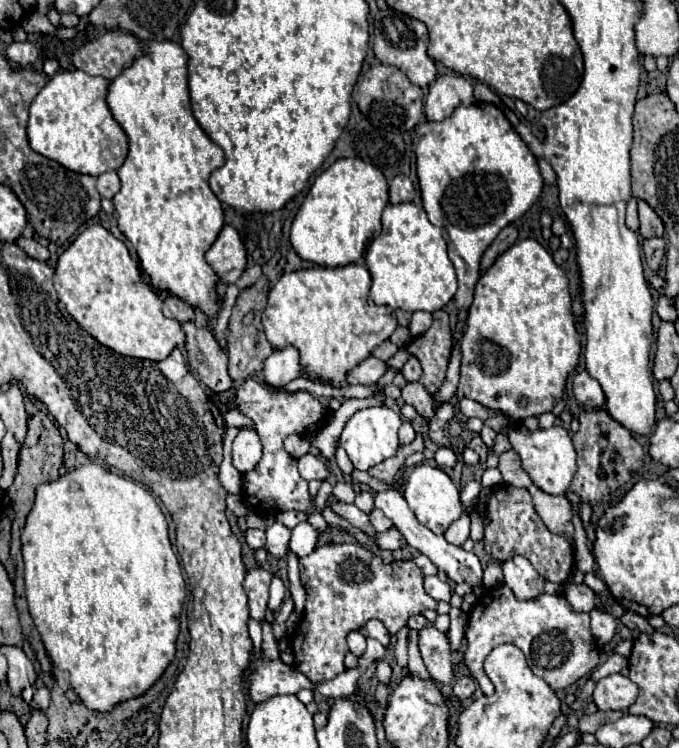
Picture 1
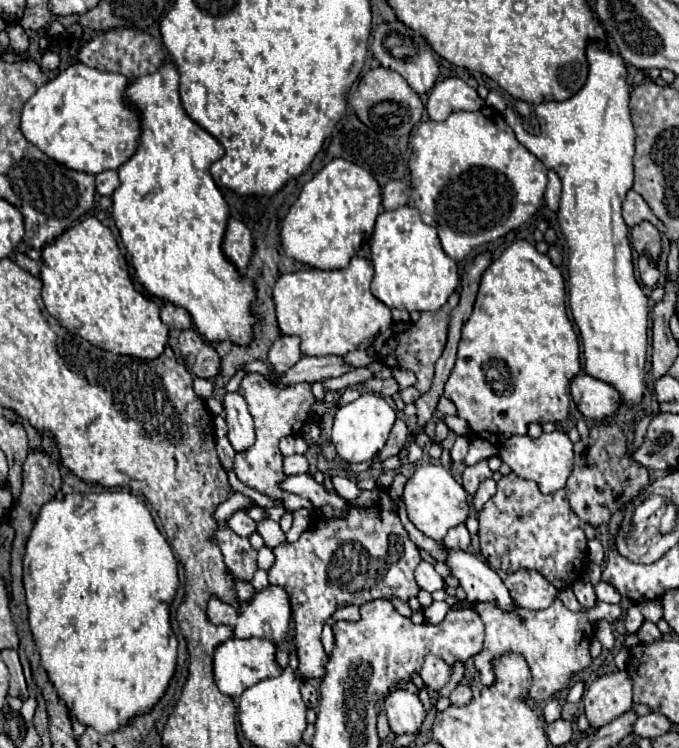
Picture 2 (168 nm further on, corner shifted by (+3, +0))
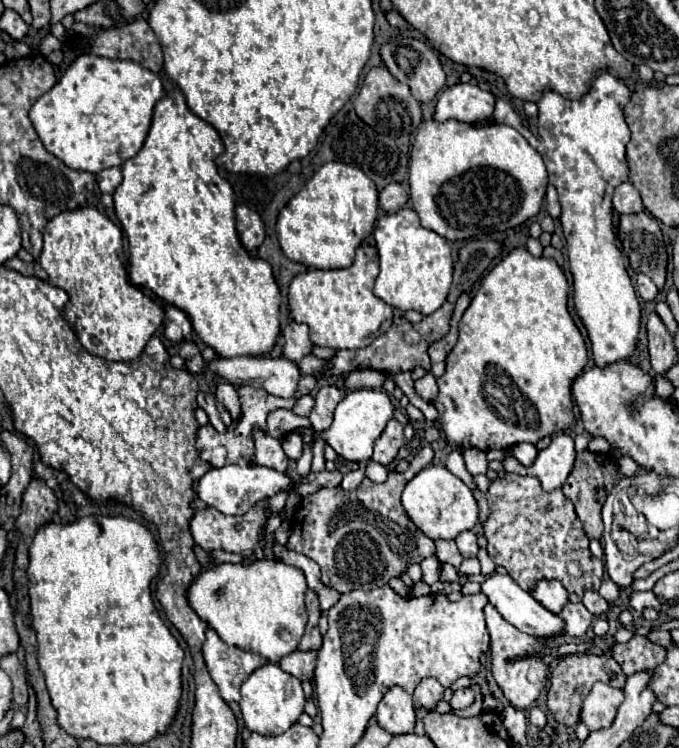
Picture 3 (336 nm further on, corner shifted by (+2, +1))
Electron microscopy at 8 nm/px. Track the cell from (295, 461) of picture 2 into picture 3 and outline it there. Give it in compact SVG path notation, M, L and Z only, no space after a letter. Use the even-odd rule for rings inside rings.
M257 431L257 439L255 439L255 459L259 465L277 471L287 471L289 467L289 457L285 455L281 441L269 435L261 435L261 431Z

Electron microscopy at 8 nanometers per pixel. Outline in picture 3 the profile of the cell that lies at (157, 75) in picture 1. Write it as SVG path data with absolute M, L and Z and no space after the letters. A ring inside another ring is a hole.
M173 89L169 91L157 105L155 105L155 111L153 111L153 123L151 123L151 135L147 135L145 139L145 145L141 147L141 151L137 153L137 157L131 157L123 163L121 171L123 171L123 181L121 185L117 187L115 195L113 195L113 201L115 201L115 213L117 213L117 219L121 221L123 225L123 231L127 233L127 239L129 239L129 253L131 253L131 269L129 269L129 277L131 277L131 283L133 285L139 285L139 287L145 287L145 289L151 289L157 297L161 297L163 301L175 305L175 307L181 307L181 311L185 311L193 323L193 329L195 333L199 335L199 339L213 347L221 357L237 357L237 355L267 355L271 351L271 347L275 345L277 337L279 337L279 289L277 289L277 283L273 279L273 273L271 273L271 265L263 259L253 259L241 245L239 237L237 237L237 231L235 231L235 199L233 199L233 189L231 185L217 173L217 167L215 167L215 157L219 153L225 151L225 145L221 143L221 137L217 135L217 131L205 123L201 117L193 115L185 103L185 97L179 89Z

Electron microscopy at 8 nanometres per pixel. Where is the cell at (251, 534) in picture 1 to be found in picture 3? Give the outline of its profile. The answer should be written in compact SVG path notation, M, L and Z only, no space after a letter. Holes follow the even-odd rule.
M225 465L221 469L213 467L211 471L207 471L195 491L197 491L197 497L201 501L205 501L207 505L219 509L221 513L225 515L231 515L231 517L237 517L237 515L245 515L251 507L255 507L259 501L265 501L273 495L277 495L279 491L291 491L295 485L295 479L289 475L289 473L279 473L275 469L269 469L269 467L261 467L261 465Z

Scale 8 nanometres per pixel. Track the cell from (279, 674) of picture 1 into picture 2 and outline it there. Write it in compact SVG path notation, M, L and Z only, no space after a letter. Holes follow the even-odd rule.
M228 638L222 644L218 644L214 652L214 682L218 690L226 696L240 696L248 686L264 680L264 678L274 678L282 672L282 668L276 662L276 646L270 640L260 640L260 638L250 638L250 640L238 640L238 638Z

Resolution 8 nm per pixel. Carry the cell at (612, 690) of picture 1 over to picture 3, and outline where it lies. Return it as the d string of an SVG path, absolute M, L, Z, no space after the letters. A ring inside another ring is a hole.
M597 681L581 707L581 721L591 729L605 729L613 723L617 707L623 703L623 691Z

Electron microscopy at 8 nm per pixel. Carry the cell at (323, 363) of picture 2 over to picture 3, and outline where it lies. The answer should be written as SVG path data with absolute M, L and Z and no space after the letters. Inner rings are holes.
M231 357L217 359L207 363L211 371L225 377L233 387L241 387L241 383L249 383L251 387L261 387L277 397L291 397L297 389L297 381L301 377L299 365L295 361L283 357Z

